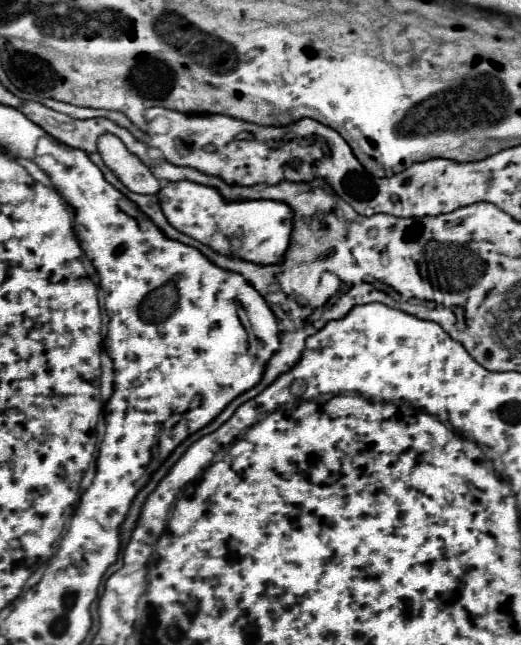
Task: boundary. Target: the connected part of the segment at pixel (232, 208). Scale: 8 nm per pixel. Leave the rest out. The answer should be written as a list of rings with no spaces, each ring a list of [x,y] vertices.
[[[167,182],[159,190],[159,202],[169,224],[207,244],[219,254],[237,256],[257,264],[275,264],[283,260],[283,254],[289,246],[291,234],[291,208],[283,202],[273,200],[251,200],[251,202],[223,202],[219,192],[209,186],[195,182]]]

